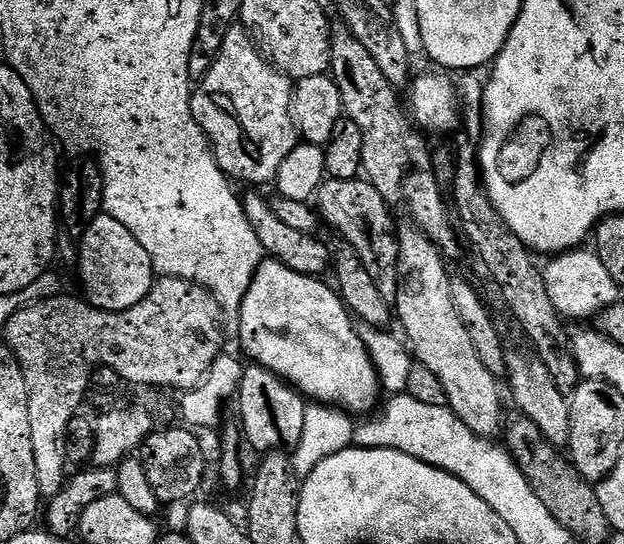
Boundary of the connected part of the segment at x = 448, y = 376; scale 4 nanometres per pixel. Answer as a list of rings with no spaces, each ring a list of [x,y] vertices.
[[[400,224],[397,229],[399,293],[393,305],[397,310],[397,321],[403,324],[407,332],[410,352],[418,364],[429,367],[429,371],[441,379],[451,412],[461,419],[461,423],[465,423],[465,427],[469,427],[469,431],[479,437],[498,438],[505,421],[503,397],[499,394],[500,382],[481,363],[469,331],[457,313],[451,290],[453,277],[447,274],[448,262],[443,252],[415,224],[406,224]]]

